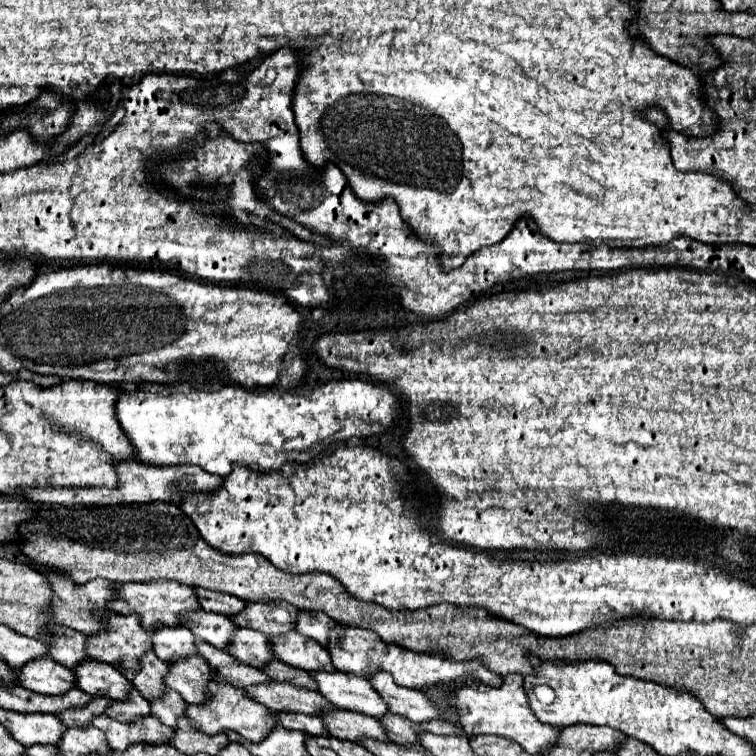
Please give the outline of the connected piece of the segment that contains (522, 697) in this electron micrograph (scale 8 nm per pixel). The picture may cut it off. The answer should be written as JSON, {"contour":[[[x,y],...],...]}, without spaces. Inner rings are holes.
{"contour":[[[520,674],[502,676],[500,688],[486,686],[480,680],[472,680],[472,684],[460,686],[450,696],[450,704],[458,710],[460,726],[468,736],[496,734],[496,736],[518,742],[530,754],[538,754],[540,750],[546,750],[548,746],[556,744],[556,740],[558,740],[558,728],[538,722],[534,712],[528,708],[528,696],[524,692]]]}

